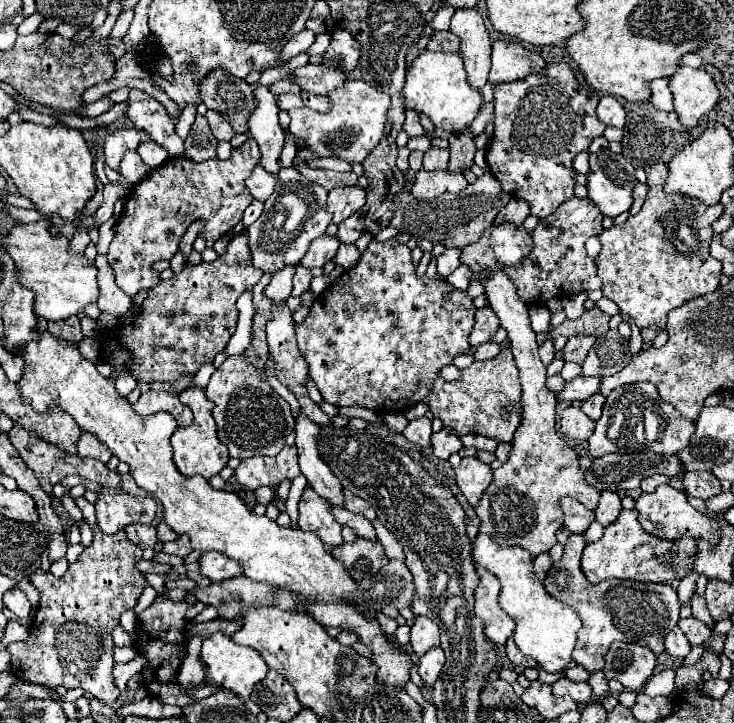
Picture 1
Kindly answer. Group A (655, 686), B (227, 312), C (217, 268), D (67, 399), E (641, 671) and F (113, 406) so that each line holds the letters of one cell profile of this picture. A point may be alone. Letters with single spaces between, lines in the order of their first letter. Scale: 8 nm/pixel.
A
B C
D F
E

